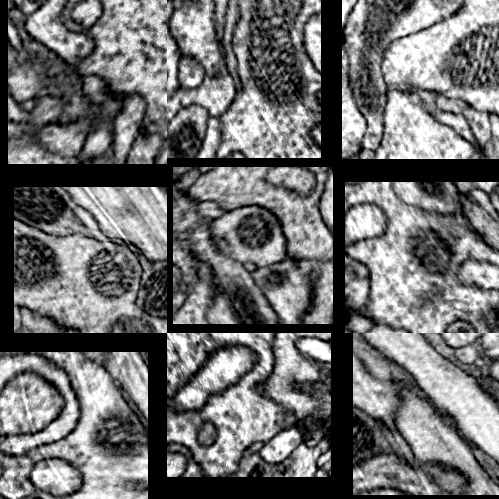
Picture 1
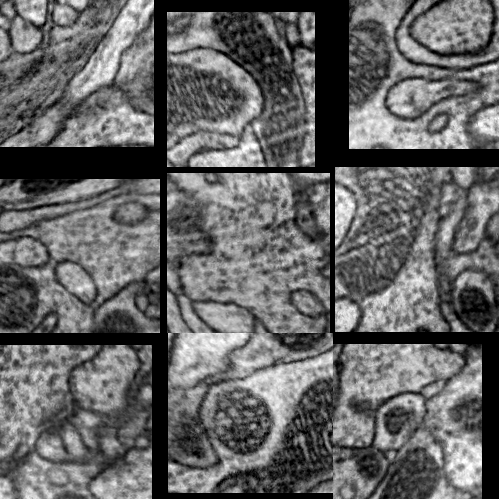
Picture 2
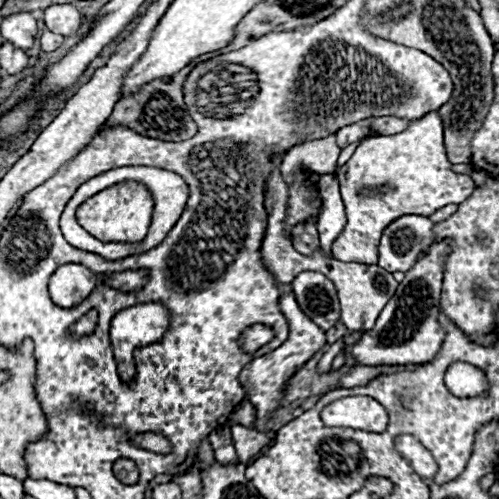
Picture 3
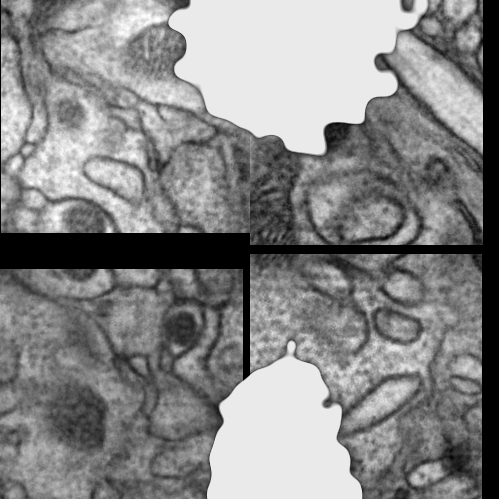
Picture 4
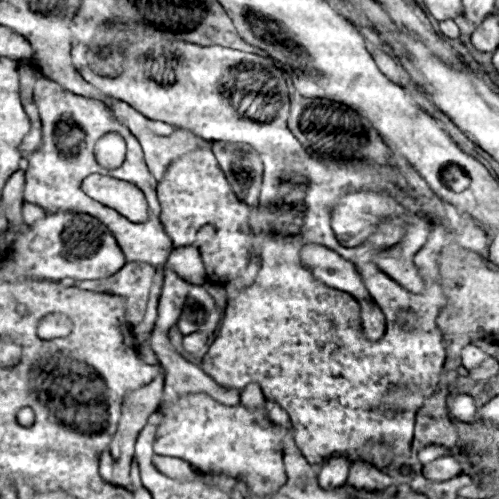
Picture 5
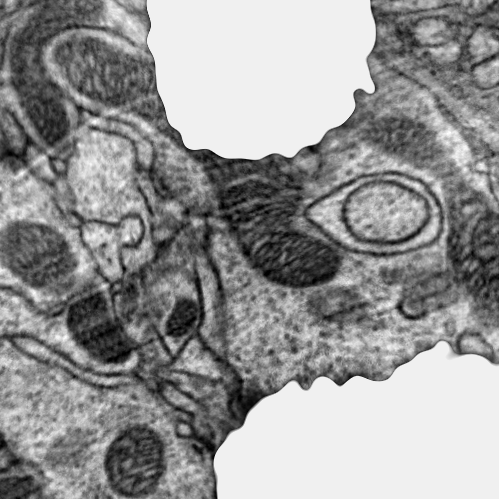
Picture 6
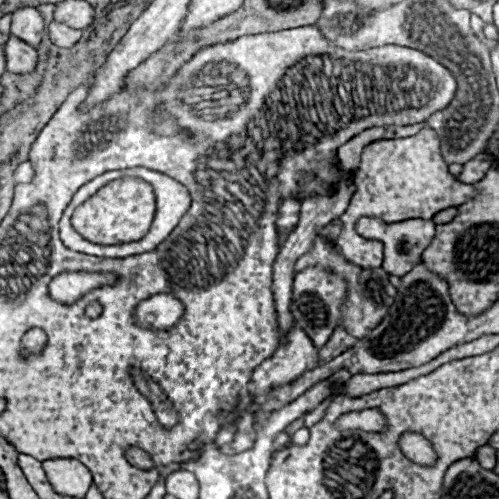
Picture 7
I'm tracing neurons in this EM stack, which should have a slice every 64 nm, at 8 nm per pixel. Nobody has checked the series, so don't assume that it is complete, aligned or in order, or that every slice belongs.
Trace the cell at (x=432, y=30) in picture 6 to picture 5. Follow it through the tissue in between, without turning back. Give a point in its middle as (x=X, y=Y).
(x=445, y=3)

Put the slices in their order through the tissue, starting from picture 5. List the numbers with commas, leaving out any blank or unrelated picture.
5, 4, 1, 3, 2, 7, 6

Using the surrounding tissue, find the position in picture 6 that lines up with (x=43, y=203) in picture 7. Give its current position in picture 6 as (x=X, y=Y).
(x=458, y=190)

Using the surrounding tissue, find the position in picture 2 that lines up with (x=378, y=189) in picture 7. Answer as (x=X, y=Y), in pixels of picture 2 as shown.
(x=368, y=368)

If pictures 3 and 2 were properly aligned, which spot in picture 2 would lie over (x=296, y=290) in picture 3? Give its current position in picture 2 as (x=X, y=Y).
(x=452, y=294)

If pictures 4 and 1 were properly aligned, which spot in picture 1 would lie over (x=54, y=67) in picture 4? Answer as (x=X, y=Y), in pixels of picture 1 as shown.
(x=387, y=75)

